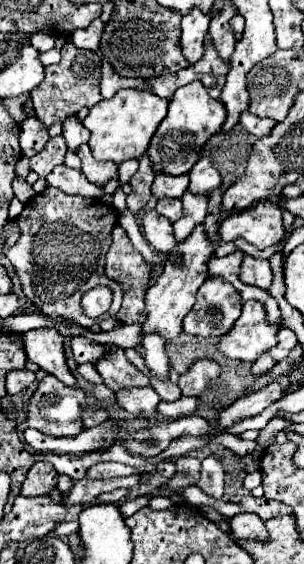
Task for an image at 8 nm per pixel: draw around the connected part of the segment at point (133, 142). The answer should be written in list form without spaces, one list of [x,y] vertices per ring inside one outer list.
[[[121,89],[113,99],[99,101],[83,121],[83,125],[91,131],[89,147],[93,157],[99,161],[115,161],[115,165],[127,159],[143,157],[155,129],[167,115],[167,105],[167,99],[137,89]]]

